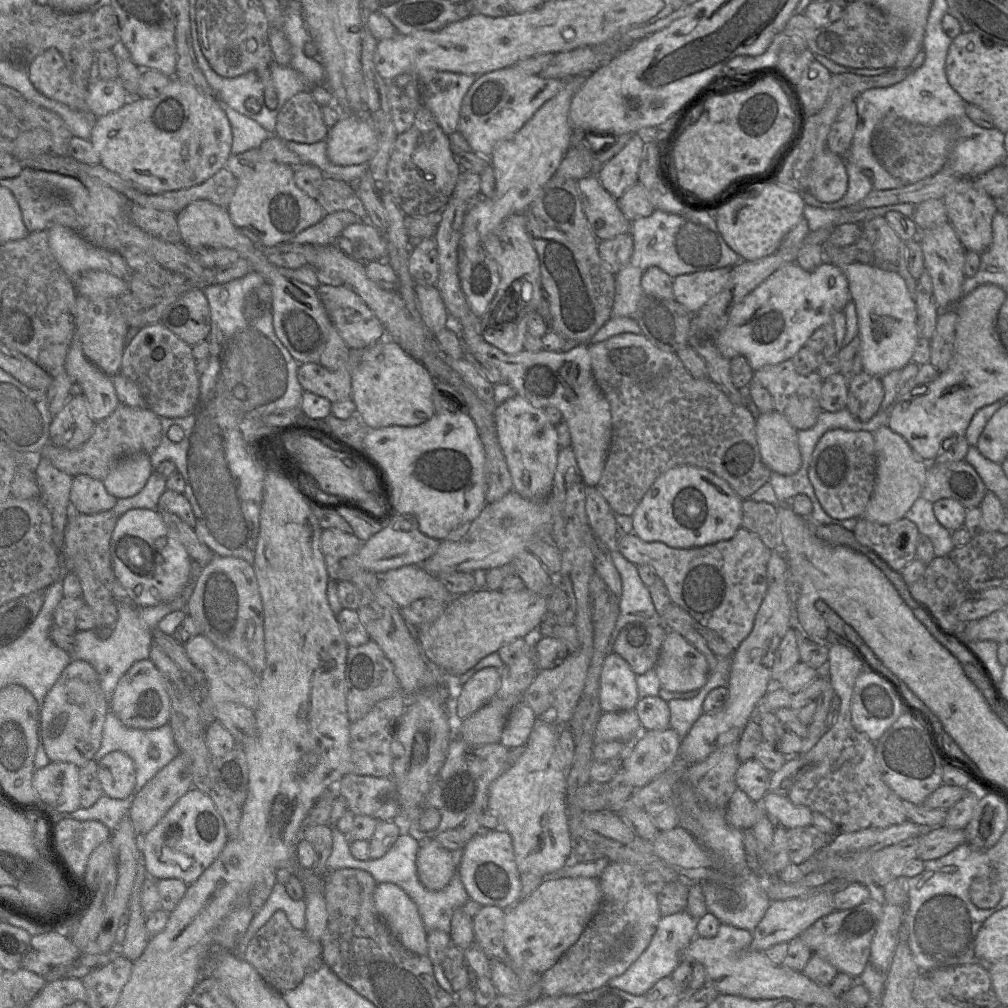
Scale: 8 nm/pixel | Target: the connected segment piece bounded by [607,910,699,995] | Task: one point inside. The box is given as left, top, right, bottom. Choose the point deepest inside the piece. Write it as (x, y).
(675, 932)

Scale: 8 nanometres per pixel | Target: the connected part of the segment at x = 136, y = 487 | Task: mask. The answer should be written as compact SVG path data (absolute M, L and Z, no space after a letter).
M139 453L120 460L104 479L107 492L117 499L136 495L154 471L150 455Z

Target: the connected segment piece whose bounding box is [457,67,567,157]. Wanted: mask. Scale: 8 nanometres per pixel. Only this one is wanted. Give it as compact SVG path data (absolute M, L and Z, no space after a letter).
M514 67L479 75L462 100L457 131L466 139L471 151L490 157L496 144L513 137L548 100L564 88L566 81L523 74Z

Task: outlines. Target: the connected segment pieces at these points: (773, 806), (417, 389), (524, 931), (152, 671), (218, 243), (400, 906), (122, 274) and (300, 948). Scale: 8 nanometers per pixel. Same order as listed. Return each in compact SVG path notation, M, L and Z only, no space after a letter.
M768 793L762 807L776 824L787 829L813 824L813 812L806 806L795 805L787 794Z
M384 338L372 344L368 348L359 348L359 349L365 349L365 351L363 352L362 360L354 368L354 372L352 375L351 398L356 407L356 414L368 429L376 429L376 428L394 426L394 425L409 426L409 427L418 426L428 421L435 414L433 401L432 401L432 393L435 386L434 377L430 374L428 369L422 363L414 359L398 342L394 341L391 338Z
M547 877L525 900L505 909L505 948L512 964L541 974L579 939L601 900L596 878Z
M149 659L135 662L120 678L109 701L109 708L125 726L155 729L169 723L171 701L164 681Z
M199 200L189 204L182 211L177 213L177 222L182 242L188 248L207 247L209 249L229 248L234 249L247 260L252 270L266 277L266 282L270 282L270 277L280 274L278 267L270 264L266 258L263 247L251 241L241 229L231 220L228 210L222 208L208 200Z
M379 883L374 892L375 909L401 944L418 955L427 955L427 931L415 902L393 883Z
M62 225L46 231L52 253L73 282L88 271L104 271L126 281L130 279L131 270L118 253L98 248Z
M281 911L275 912L269 921L261 927L250 940L244 953L239 955L244 958L262 977L262 979L279 993L286 993L295 989L306 976L306 968L315 959L321 958L321 943L312 940L305 931L294 928L286 914Z

